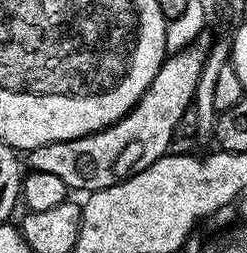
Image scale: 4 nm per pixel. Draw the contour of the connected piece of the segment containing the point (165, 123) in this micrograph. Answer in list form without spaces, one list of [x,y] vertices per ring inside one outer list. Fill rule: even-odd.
[[[206,35],[199,36],[197,41],[198,45],[190,45],[167,56],[160,71],[156,71],[156,79],[148,83],[148,91],[144,91],[140,100],[115,125],[80,139],[44,143],[44,147],[31,149],[28,153],[29,168],[57,175],[64,179],[67,190],[83,189],[83,194],[89,195],[152,167],[156,159],[171,152],[173,145],[170,144],[178,133],[178,124],[185,119],[186,113],[188,117],[194,104],[194,92],[200,83],[207,50],[212,44]]]

